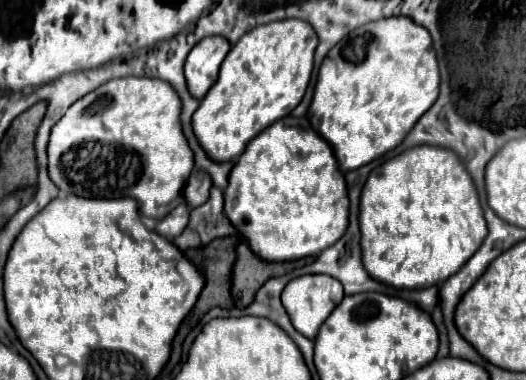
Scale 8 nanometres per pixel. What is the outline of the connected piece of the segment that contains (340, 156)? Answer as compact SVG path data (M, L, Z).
M405 16L369 22L337 42L317 74L307 118L333 148L341 172L357 170L397 148L439 96L439 66L431 36Z

